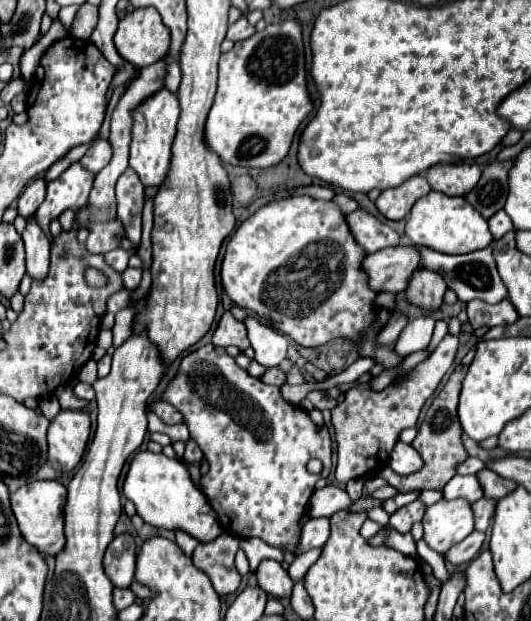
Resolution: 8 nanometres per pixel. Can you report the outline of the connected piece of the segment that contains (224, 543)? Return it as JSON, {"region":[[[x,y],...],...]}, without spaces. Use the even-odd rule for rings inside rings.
{"region":[[[222,534],[216,542],[196,546],[192,562],[196,568],[208,574],[214,590],[220,596],[232,594],[240,586],[240,574],[234,566],[234,556],[238,552],[238,542],[232,542],[232,534]]]}

